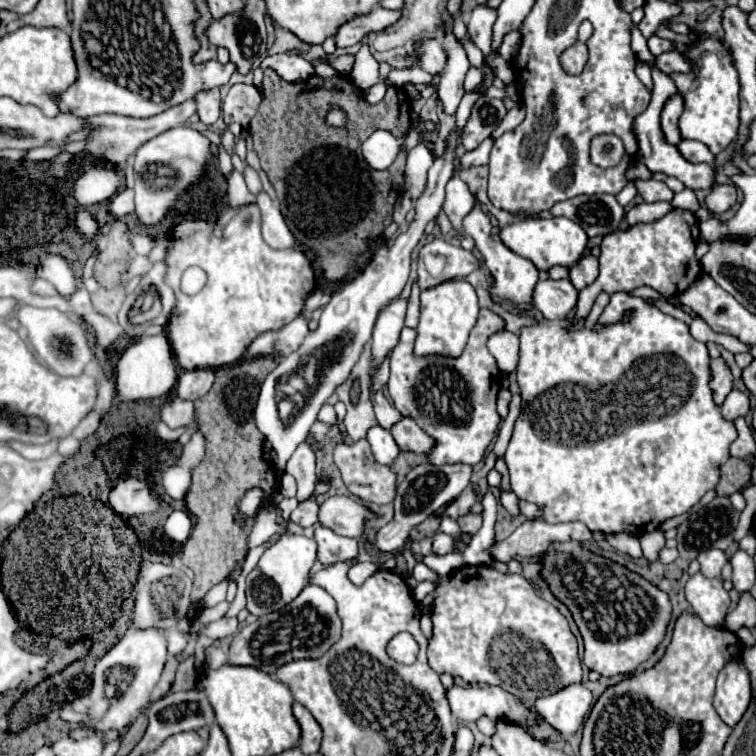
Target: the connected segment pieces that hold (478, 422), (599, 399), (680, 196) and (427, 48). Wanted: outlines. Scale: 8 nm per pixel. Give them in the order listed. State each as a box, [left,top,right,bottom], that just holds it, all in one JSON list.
[[388,309,504,467],[506,291,736,535],[672,189,700,213],[420,39,446,77]]

